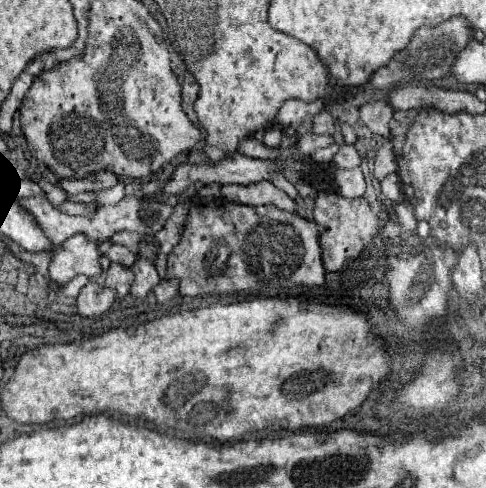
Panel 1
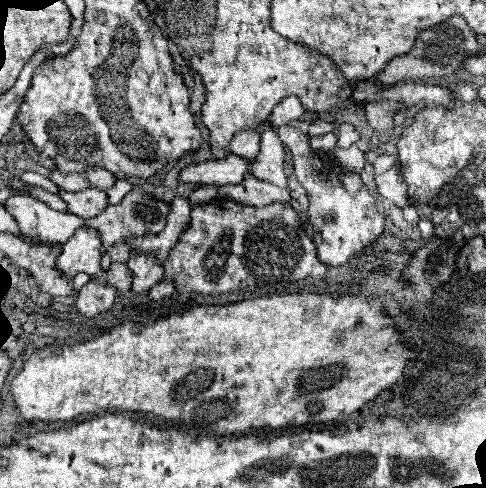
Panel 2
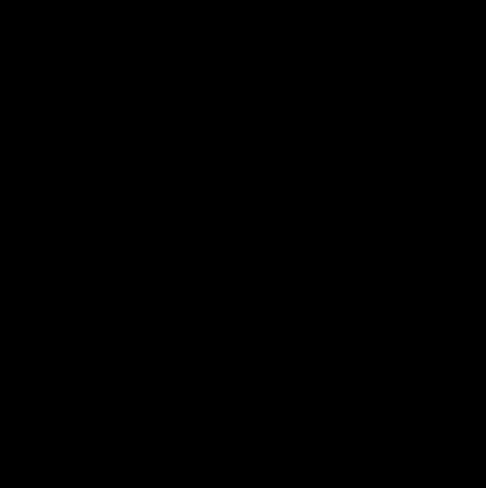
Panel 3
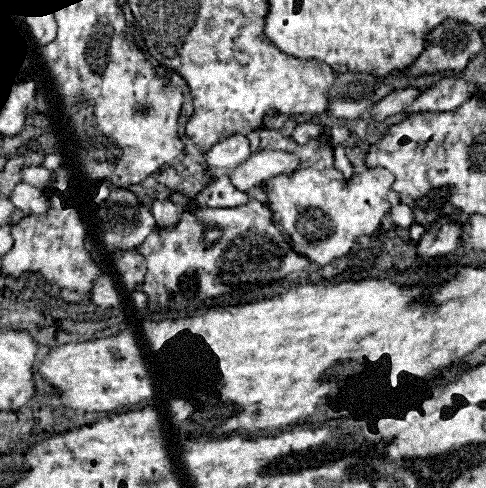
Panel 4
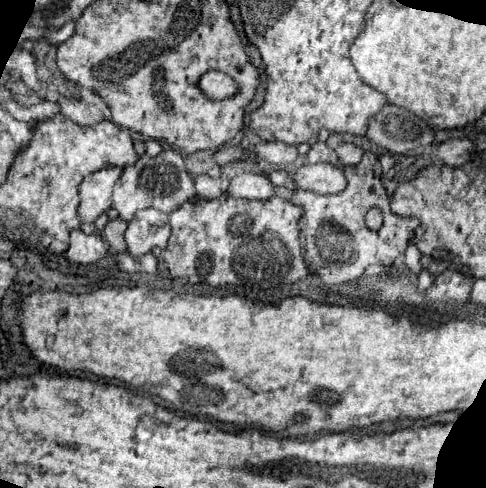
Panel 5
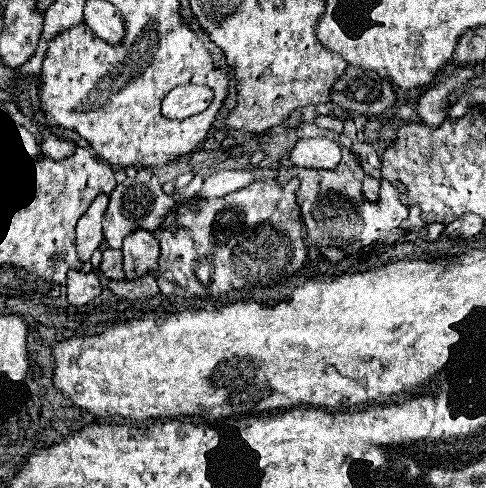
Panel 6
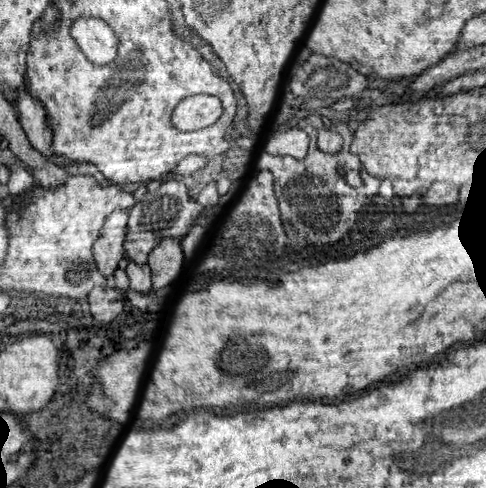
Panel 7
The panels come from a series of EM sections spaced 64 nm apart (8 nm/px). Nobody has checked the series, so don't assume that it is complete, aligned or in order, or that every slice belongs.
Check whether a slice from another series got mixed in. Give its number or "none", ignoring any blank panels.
none

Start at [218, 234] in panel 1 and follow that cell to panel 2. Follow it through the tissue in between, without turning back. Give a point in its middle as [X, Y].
[231, 252]

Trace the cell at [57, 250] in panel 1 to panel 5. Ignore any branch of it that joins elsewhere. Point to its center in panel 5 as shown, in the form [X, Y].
[95, 193]

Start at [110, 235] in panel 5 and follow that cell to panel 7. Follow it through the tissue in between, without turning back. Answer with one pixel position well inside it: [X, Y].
[141, 275]

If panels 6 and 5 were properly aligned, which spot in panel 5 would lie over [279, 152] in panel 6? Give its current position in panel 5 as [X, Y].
[295, 171]

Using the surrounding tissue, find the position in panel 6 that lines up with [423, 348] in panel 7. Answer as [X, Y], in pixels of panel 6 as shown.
[417, 365]

